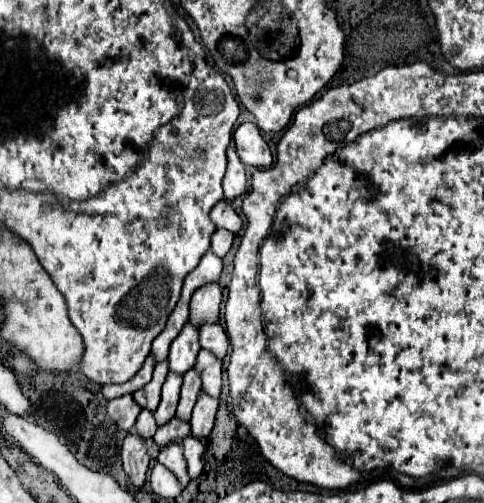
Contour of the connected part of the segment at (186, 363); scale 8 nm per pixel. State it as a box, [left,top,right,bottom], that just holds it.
[168,323,200,375]

